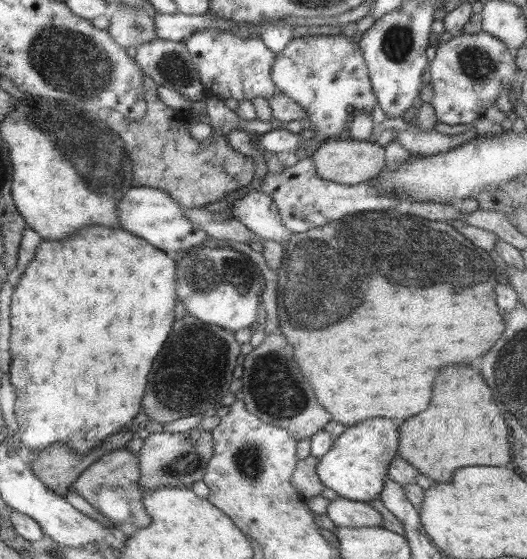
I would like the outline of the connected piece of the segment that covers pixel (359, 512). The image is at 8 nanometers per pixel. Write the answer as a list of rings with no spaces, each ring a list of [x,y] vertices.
[[[338,497],[328,500],[326,514],[335,527],[380,527],[382,516],[366,502]]]

